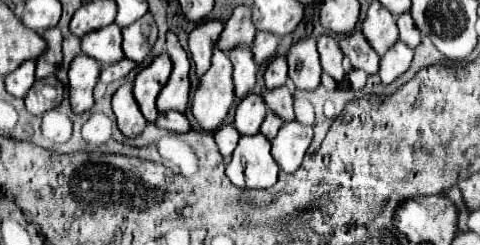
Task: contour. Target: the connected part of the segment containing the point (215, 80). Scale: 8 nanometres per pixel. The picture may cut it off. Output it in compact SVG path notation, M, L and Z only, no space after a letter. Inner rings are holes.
M215 48L211 68L201 76L191 102L193 116L205 130L213 132L225 120L233 100L233 64L227 52Z

